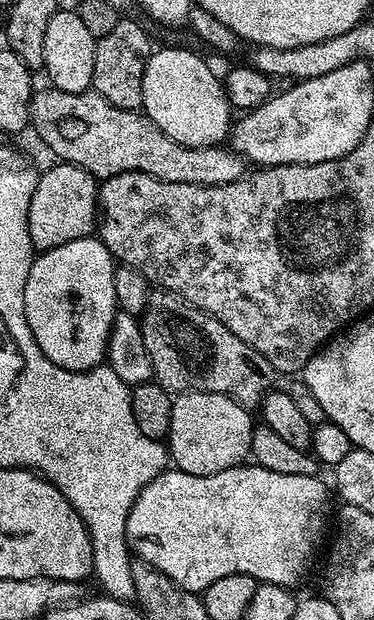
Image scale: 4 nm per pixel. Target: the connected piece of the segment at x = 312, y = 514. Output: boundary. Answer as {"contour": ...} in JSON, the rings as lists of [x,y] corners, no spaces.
{"contour":[[[255,463],[236,465],[233,469],[218,471],[218,475],[190,475],[186,471],[175,467],[165,468],[152,482],[147,485],[136,497],[136,502],[131,511],[128,512],[126,527],[123,529],[128,548],[139,560],[147,565],[152,565],[162,575],[166,575],[174,583],[181,585],[183,589],[189,589],[191,593],[203,594],[210,583],[222,579],[225,575],[250,575],[257,583],[266,585],[287,585],[296,587],[296,584],[304,577],[304,572],[312,565],[316,557],[316,548],[324,537],[324,528],[330,525],[330,509],[328,513],[328,489],[320,482],[319,476],[307,477],[306,475],[278,475],[278,471],[270,471],[266,467]]]}

